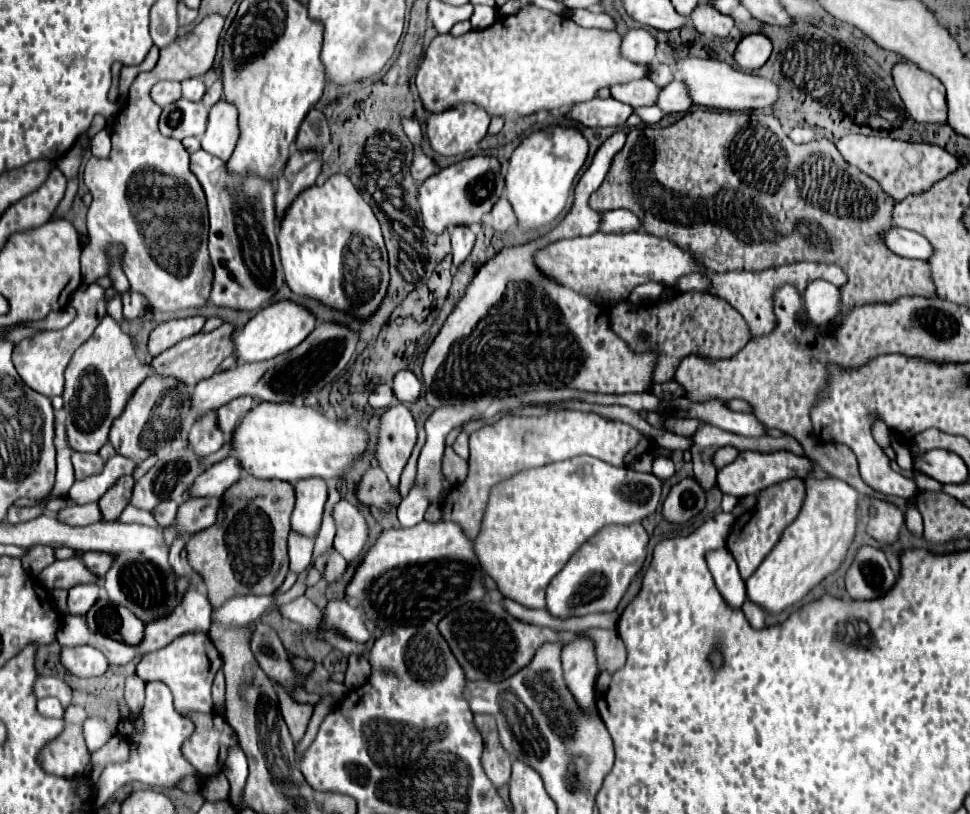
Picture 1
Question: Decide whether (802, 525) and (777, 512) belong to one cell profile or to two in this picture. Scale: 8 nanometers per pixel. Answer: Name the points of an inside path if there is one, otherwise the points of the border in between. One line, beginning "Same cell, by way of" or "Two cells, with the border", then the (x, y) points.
Two cells, with the border (745, 580), (756, 571), (760, 563), (770, 554), (775, 544), (780, 540), (784, 529), (787, 529), (790, 523), (798, 516), (807, 493), (804, 480)

